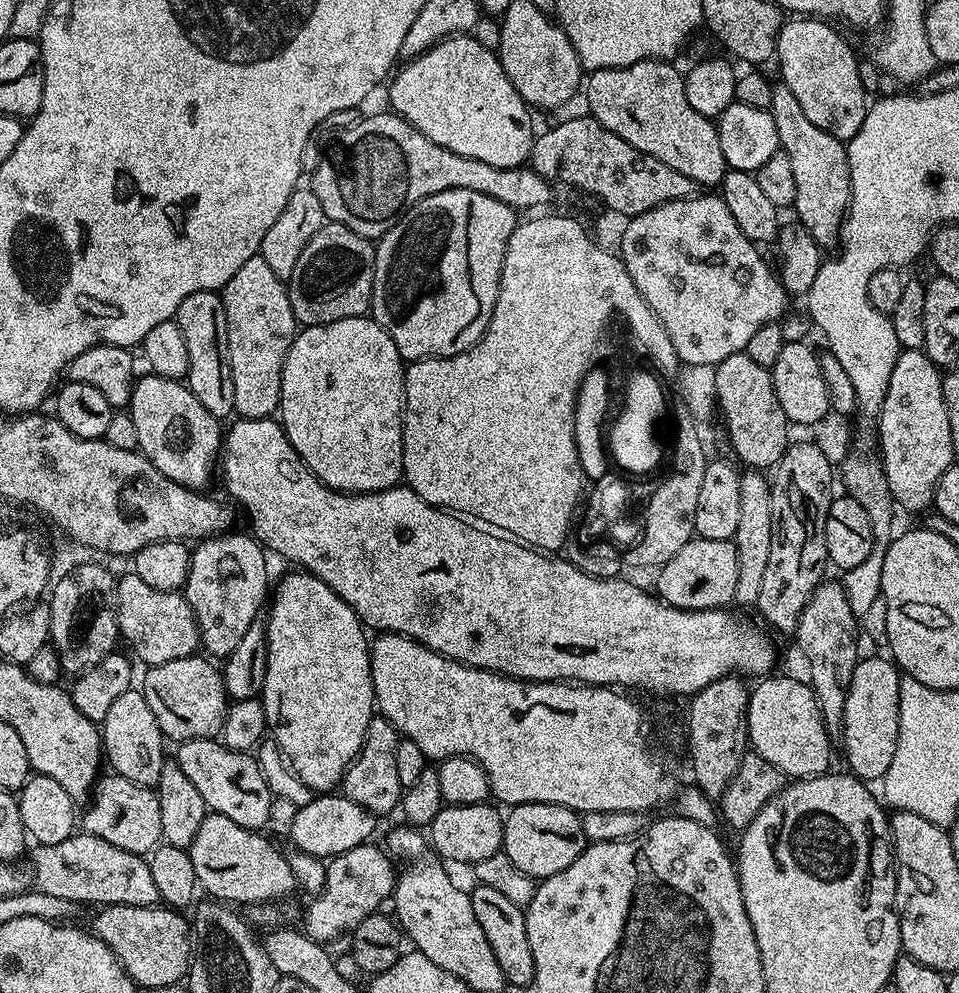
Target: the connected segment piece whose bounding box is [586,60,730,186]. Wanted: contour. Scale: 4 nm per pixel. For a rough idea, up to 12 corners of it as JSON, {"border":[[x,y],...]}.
{"border":[[666,60],[597,68],[587,111],[698,186],[729,172],[718,127]]}

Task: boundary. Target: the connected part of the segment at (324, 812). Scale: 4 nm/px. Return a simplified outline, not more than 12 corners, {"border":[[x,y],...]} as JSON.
{"border":[[342,794],[292,816],[291,847],[331,858],[369,843],[378,818]]}

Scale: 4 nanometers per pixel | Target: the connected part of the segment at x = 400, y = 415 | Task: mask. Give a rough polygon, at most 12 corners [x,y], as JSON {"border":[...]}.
{"border":[[367,315],[301,327],[278,419],[336,492],[404,475],[405,361]]}

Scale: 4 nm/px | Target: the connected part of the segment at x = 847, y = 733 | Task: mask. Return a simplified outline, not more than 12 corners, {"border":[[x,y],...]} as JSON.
{"border":[[857,659],[842,729],[851,775],[883,781],[898,746],[902,673]]}

